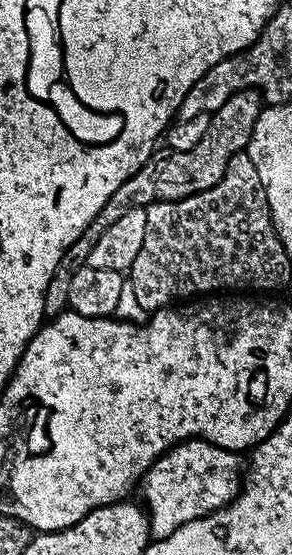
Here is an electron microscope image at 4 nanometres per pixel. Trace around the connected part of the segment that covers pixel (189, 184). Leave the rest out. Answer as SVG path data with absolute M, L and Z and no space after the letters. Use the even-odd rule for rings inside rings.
M259 90L238 92L234 96L230 96L230 100L226 100L226 104L222 104L222 108L214 111L210 120L210 128L206 128L206 136L202 136L202 140L198 140L198 144L194 144L194 148L190 148L186 152L173 150L163 152L164 154L157 153L148 158L146 164L142 164L142 168L138 168L138 172L134 172L134 176L130 176L130 180L126 180L126 184L122 184L122 188L118 188L118 192L114 192L114 196L110 196L110 200L102 208L102 212L98 212L98 216L94 216L94 220L90 220L90 224L86 224L82 236L78 240L74 240L74 244L70 244L70 248L66 248L66 256L62 256L62 260L58 260L58 268L54 268L54 276L46 288L45 315L55 316L68 309L70 280L74 280L74 272L78 272L78 268L88 264L88 257L94 244L98 244L102 232L106 232L106 228L110 228L110 224L114 224L114 220L118 220L122 211L135 206L147 208L155 202L173 202L179 198L194 196L198 192L206 192L206 188L214 188L214 184L218 184L218 180L222 180L226 166L230 164L230 160L235 154L243 154L247 151L248 142L252 139L254 124L258 124L261 109L262 95Z

